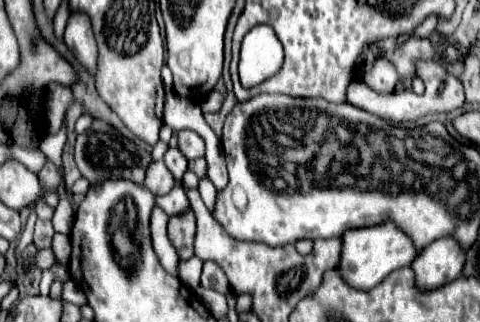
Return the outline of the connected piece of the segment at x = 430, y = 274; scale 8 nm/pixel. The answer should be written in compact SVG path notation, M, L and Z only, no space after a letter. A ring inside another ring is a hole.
M450 237L436 239L412 261L418 291L438 289L462 275L464 251Z

